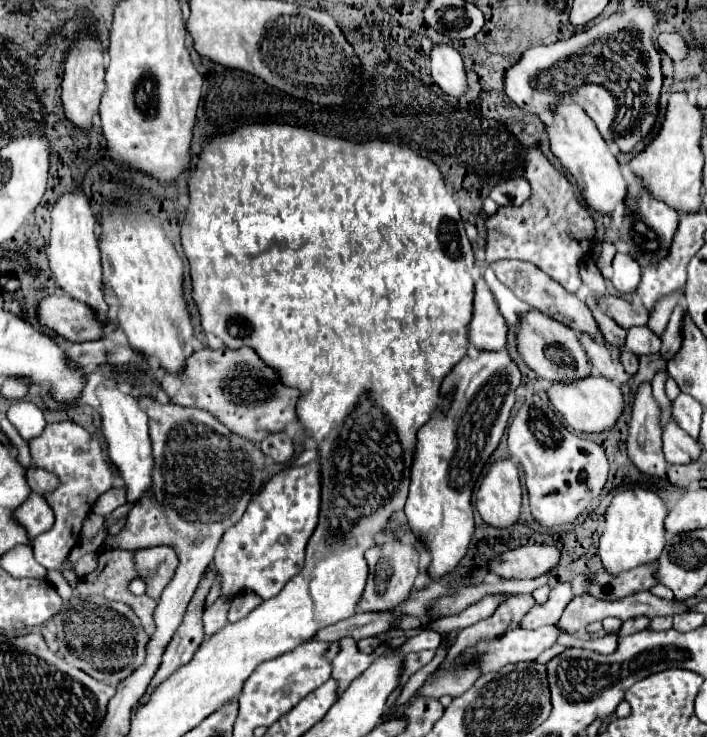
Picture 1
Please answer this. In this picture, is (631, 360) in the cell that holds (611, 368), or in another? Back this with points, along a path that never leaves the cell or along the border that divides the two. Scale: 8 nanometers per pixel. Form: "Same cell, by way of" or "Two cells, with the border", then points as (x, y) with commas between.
Two cells, with the border (617, 358), (620, 360), (620, 363), (622, 363), (622, 367), (624, 367), (624, 369), (629, 373), (629, 376), (631, 376), (632, 380)

